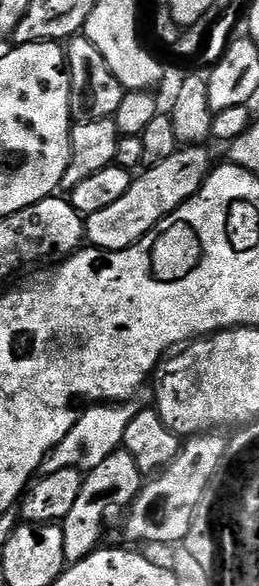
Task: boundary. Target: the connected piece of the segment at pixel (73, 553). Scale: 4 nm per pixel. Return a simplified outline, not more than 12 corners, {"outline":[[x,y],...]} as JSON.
{"outline":[[125,449],[86,471],[63,521],[65,556],[100,549],[145,485]]}

